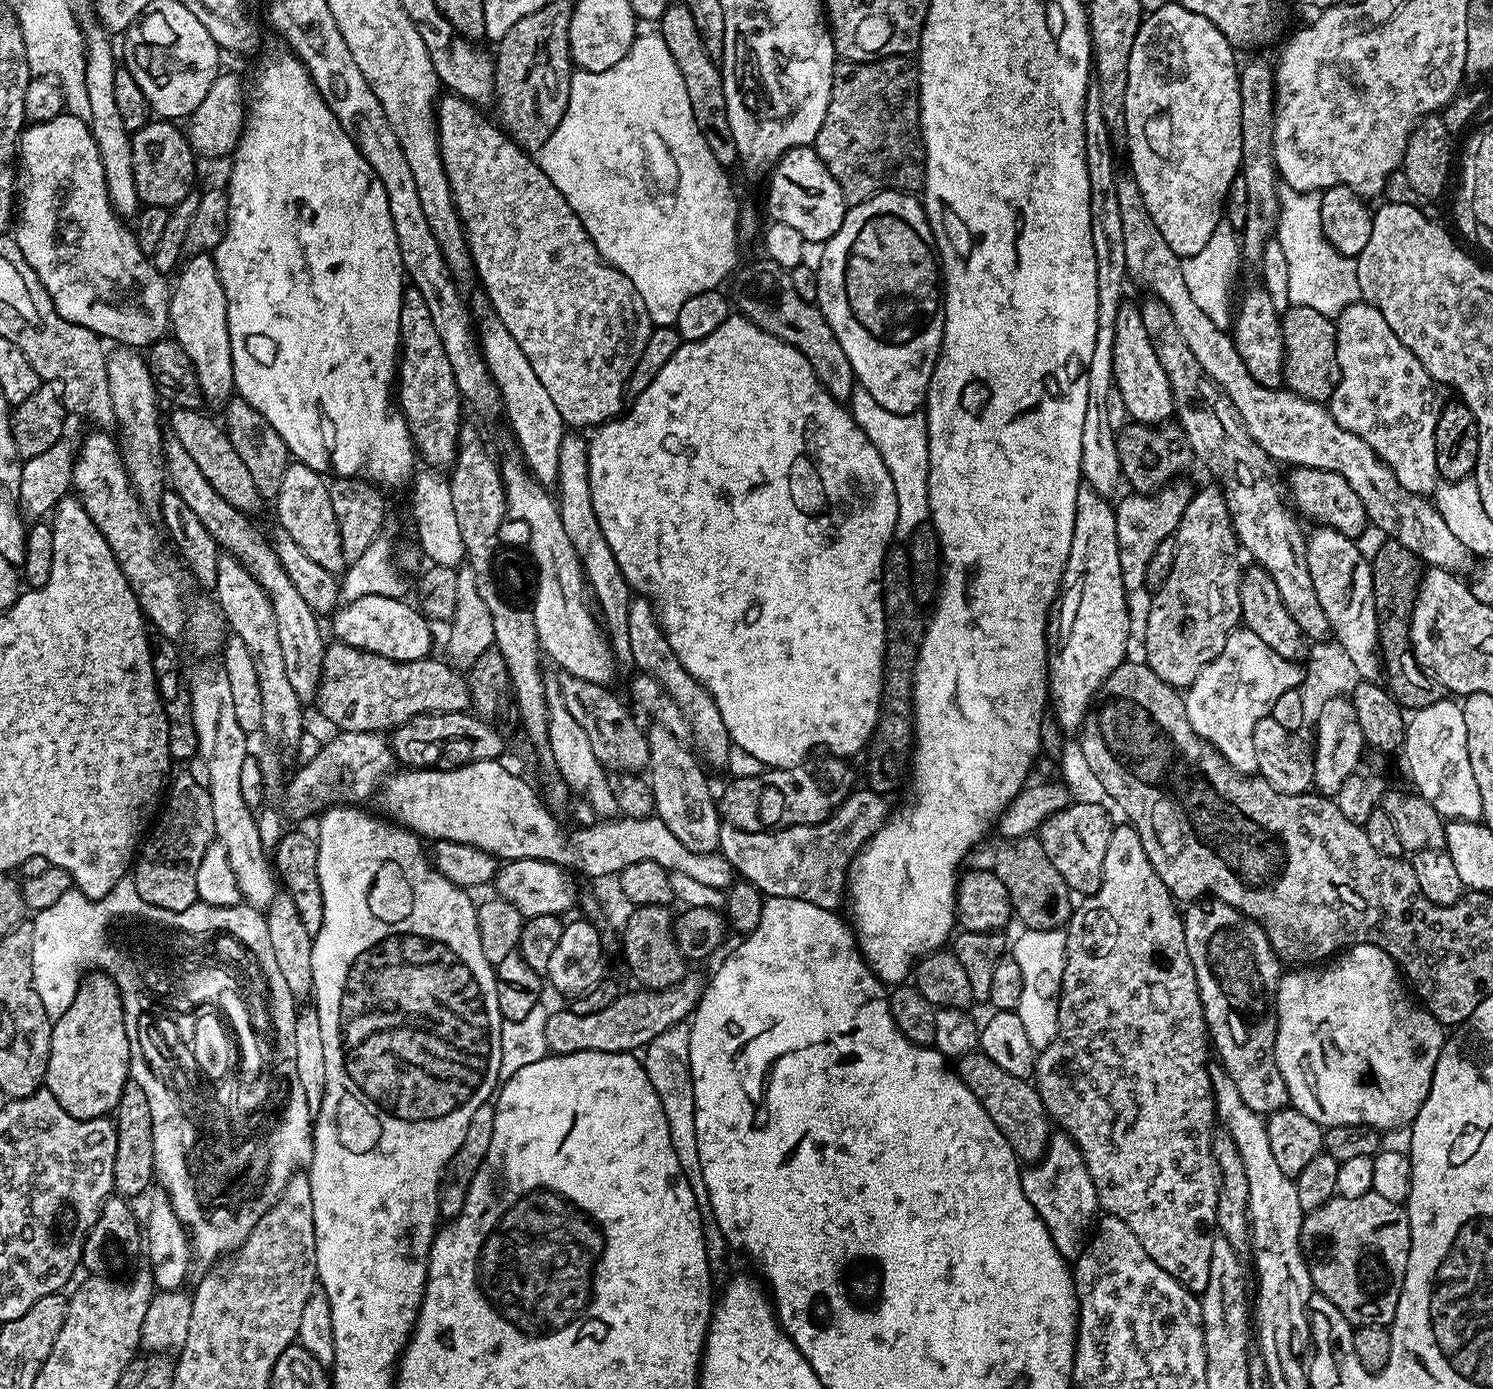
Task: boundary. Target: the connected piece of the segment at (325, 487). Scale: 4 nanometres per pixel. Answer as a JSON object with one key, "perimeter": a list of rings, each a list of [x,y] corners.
{"perimeter":[[[299,462],[289,463],[282,474],[282,482],[274,497],[279,527],[290,539],[298,542],[306,550],[309,558],[314,558],[318,566],[335,574],[345,571],[346,561],[342,554],[342,542],[338,534],[338,524],[334,518],[334,506],[330,502],[329,485],[325,477],[310,466]]]}

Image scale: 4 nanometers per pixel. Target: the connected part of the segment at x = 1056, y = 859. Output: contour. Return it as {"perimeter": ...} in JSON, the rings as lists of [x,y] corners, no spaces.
{"perimeter":[[[1073,802],[1068,807],[1058,810],[1039,830],[1042,850],[1046,850],[1046,858],[1054,862],[1054,867],[1058,869],[1058,874],[1068,883],[1069,889],[1081,897],[1092,896],[1098,890],[1102,882],[1102,862],[1106,858],[1106,845],[1110,843],[1110,834],[1114,827],[1114,820],[1108,817],[1108,812],[1100,804],[1079,804]]]}

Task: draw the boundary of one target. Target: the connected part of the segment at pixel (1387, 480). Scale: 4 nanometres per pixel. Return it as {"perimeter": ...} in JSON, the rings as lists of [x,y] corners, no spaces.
{"perimeter":[[[1124,174],[1117,179],[1116,184],[1127,275],[1132,280],[1136,279],[1142,287],[1149,288],[1152,291],[1149,293],[1167,306],[1174,318],[1174,326],[1178,326],[1178,334],[1182,334],[1186,346],[1190,346],[1190,354],[1198,358],[1209,378],[1219,388],[1223,388],[1250,438],[1254,438],[1254,442],[1266,450],[1273,462],[1342,474],[1342,478],[1350,482],[1354,494],[1358,494],[1373,529],[1381,528],[1385,537],[1399,540],[1419,556],[1425,565],[1445,568],[1453,574],[1463,573],[1464,563],[1470,560],[1469,550],[1462,546],[1462,542],[1458,542],[1458,538],[1454,538],[1450,526],[1446,526],[1442,514],[1431,499],[1416,496],[1403,488],[1390,469],[1376,457],[1374,450],[1370,450],[1362,438],[1338,426],[1323,403],[1303,400],[1290,391],[1277,390],[1250,378],[1231,335],[1225,329],[1214,326],[1214,322],[1210,322],[1210,318],[1206,318],[1206,314],[1202,314],[1202,309],[1194,303],[1194,297],[1186,286],[1186,278],[1182,278],[1181,257],[1176,256],[1170,246],[1166,246],[1166,238],[1162,238],[1158,226],[1154,226],[1154,218],[1150,218],[1150,210],[1146,210],[1138,182],[1131,175]]]}

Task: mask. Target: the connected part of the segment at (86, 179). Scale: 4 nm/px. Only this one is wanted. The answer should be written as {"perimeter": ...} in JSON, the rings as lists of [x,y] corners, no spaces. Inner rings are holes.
{"perimeter":[[[61,114],[49,121],[40,123],[29,123],[24,131],[18,137],[18,219],[14,224],[14,239],[16,245],[22,250],[22,258],[30,262],[34,274],[42,282],[42,286],[50,294],[58,314],[86,330],[96,333],[97,336],[105,341],[116,340],[117,345],[127,346],[137,350],[147,350],[153,344],[165,339],[169,335],[170,325],[168,322],[168,302],[170,299],[170,284],[165,276],[159,272],[151,262],[149,257],[145,256],[144,251],[138,246],[133,229],[128,228],[123,219],[117,217],[116,211],[112,209],[112,199],[108,197],[106,190],[106,178],[104,177],[104,167],[100,161],[98,148],[92,137],[91,127],[81,117],[71,114]]]}

